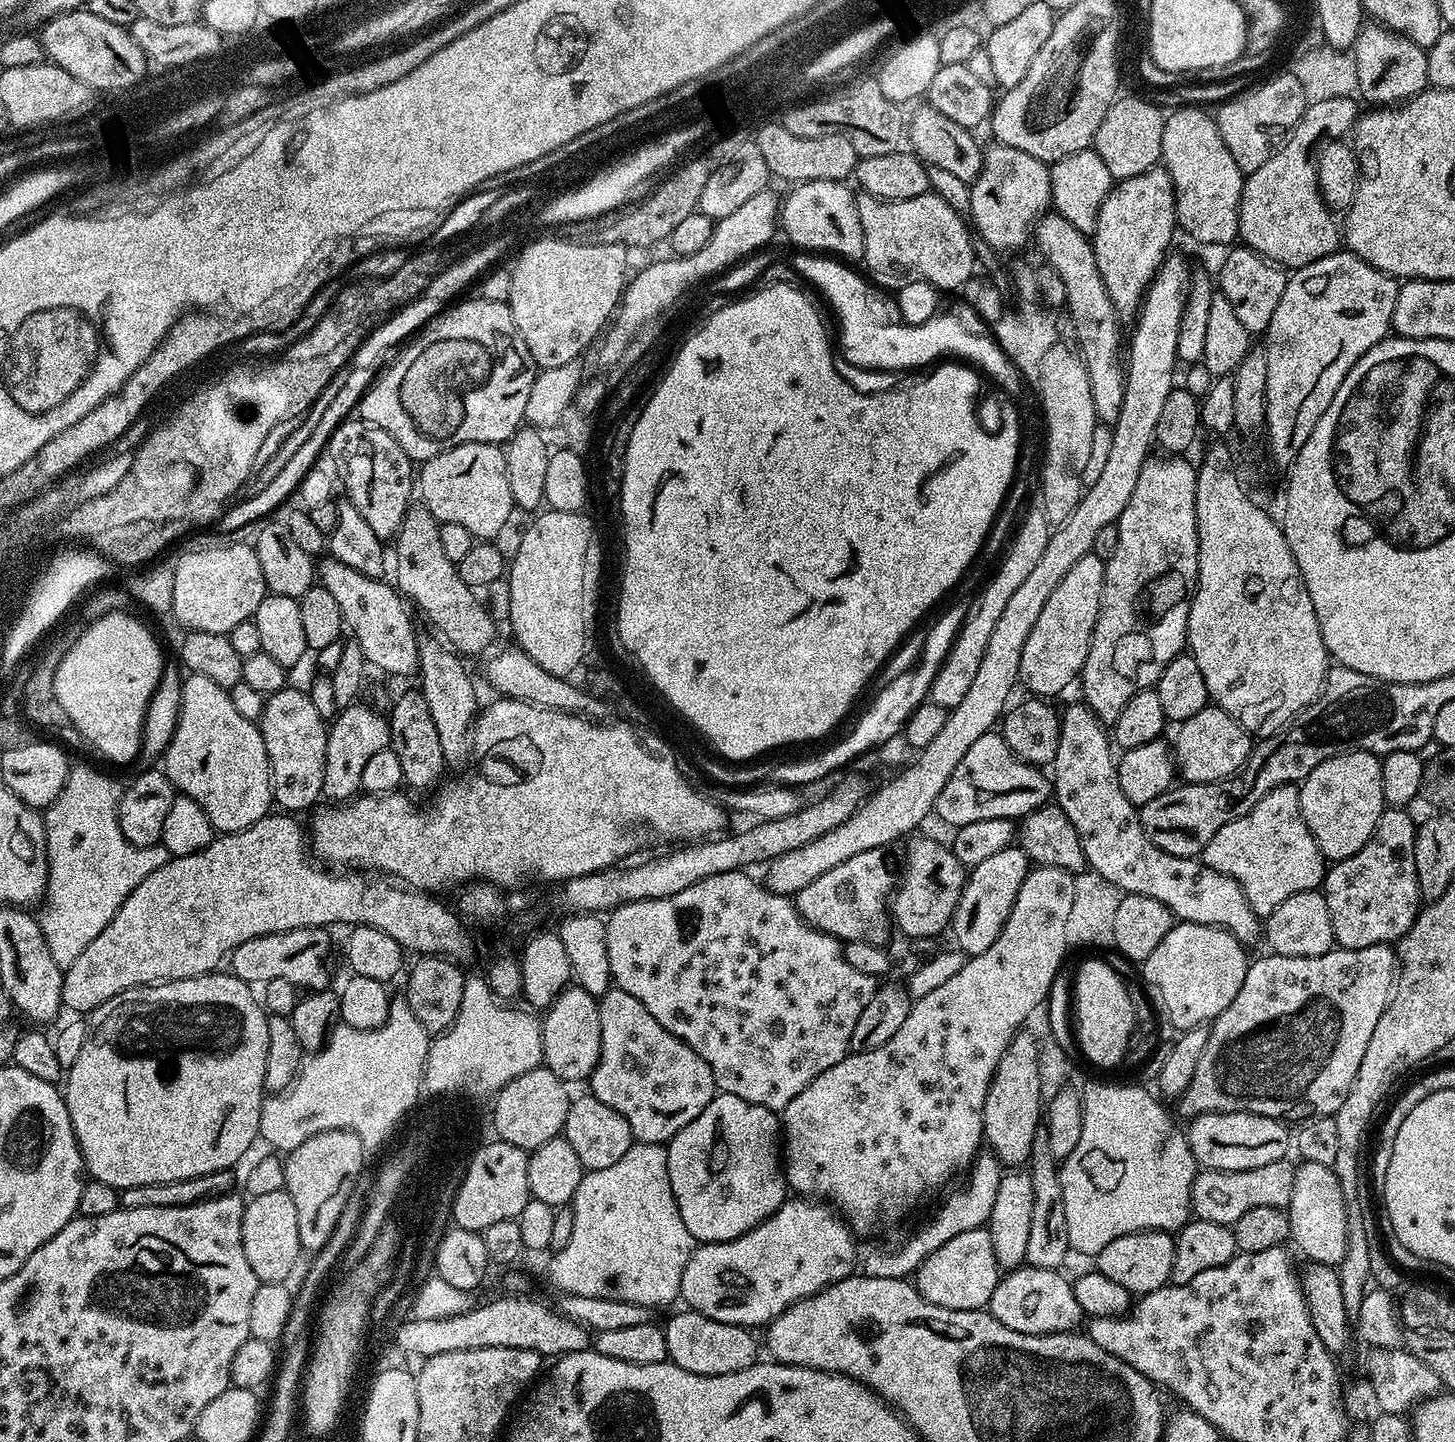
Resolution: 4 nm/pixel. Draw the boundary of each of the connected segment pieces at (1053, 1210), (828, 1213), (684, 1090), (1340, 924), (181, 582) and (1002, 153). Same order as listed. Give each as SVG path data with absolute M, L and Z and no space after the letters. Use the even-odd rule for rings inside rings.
M1042 1124L1035 1130L1028 1171L1031 1174L1031 1186L1034 1189L1034 1205L1030 1216L1029 1241L1026 1244L1025 1263L1029 1267L1059 1269L1070 1254L1068 1235L1066 1234L1065 1206L1062 1202L1058 1161L1050 1152L1050 1138L1047 1125Z
M812 1198L785 1199L783 1206L769 1220L754 1226L754 1230L726 1242L693 1247L690 1262L686 1262L686 1270L682 1270L679 1299L685 1300L689 1309L716 1320L741 1324L749 1330L755 1329L755 1324L767 1326L794 1302L853 1275L855 1268L852 1267L855 1264L857 1267L858 1256L856 1260L856 1240L852 1235L853 1229L841 1219L835 1207Z
M612 986L603 996L599 997L598 1003L602 1022L602 1054L598 1058L598 1066L592 1071L590 1077L591 1095L596 1096L598 1102L606 1102L606 1106L610 1106L610 1110L618 1110L618 1114L622 1114L622 1118L626 1118L626 1122L630 1122L630 1130L639 1143L667 1145L672 1136L678 1134L678 1130L682 1130L682 1126L694 1122L694 1118L698 1118L698 1114L702 1114L702 1110L706 1110L708 1103L718 1094L714 1074L698 1053L690 1050L690 1046L686 1042L682 1042L674 1034L670 1034L670 1030L666 1030L662 1026L662 1022L658 1022L658 1018L654 1018L654 1014L650 1014L650 1010L646 1010L646 1006L642 1006L642 1002L638 1002L638 998L626 994L626 990Z
M1385 807L1374 834L1350 858L1337 860L1325 871L1322 891L1330 906L1334 941L1341 948L1391 945L1405 936L1422 907L1414 866L1417 821L1404 808Z
M221 542L217 548L207 548L197 552L184 552L181 560L174 564L174 602L172 603L171 619L174 618L184 630L194 632L228 633L238 626L238 622L253 619L266 595L262 566L258 566L258 554L251 543L228 544Z
M989 143L983 149L984 166L970 187L970 220L975 231L985 240L993 253L1016 252L1030 244L1030 237L1042 216L1052 203L1050 168L1045 161L1026 154L1026 150L1014 150L1014 146Z

